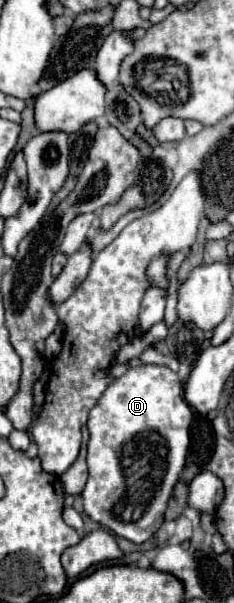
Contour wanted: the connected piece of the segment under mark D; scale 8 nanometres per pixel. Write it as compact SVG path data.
M143 364L137 368L129 368L121 378L117 378L99 398L97 406L89 412L89 480L85 484L85 490L81 492L85 514L101 524L105 530L111 530L117 536L123 536L135 544L149 540L163 524L161 506L165 512L167 500L171 498L173 486L183 470L189 450L191 420L193 410L183 398L183 380L167 366Z

